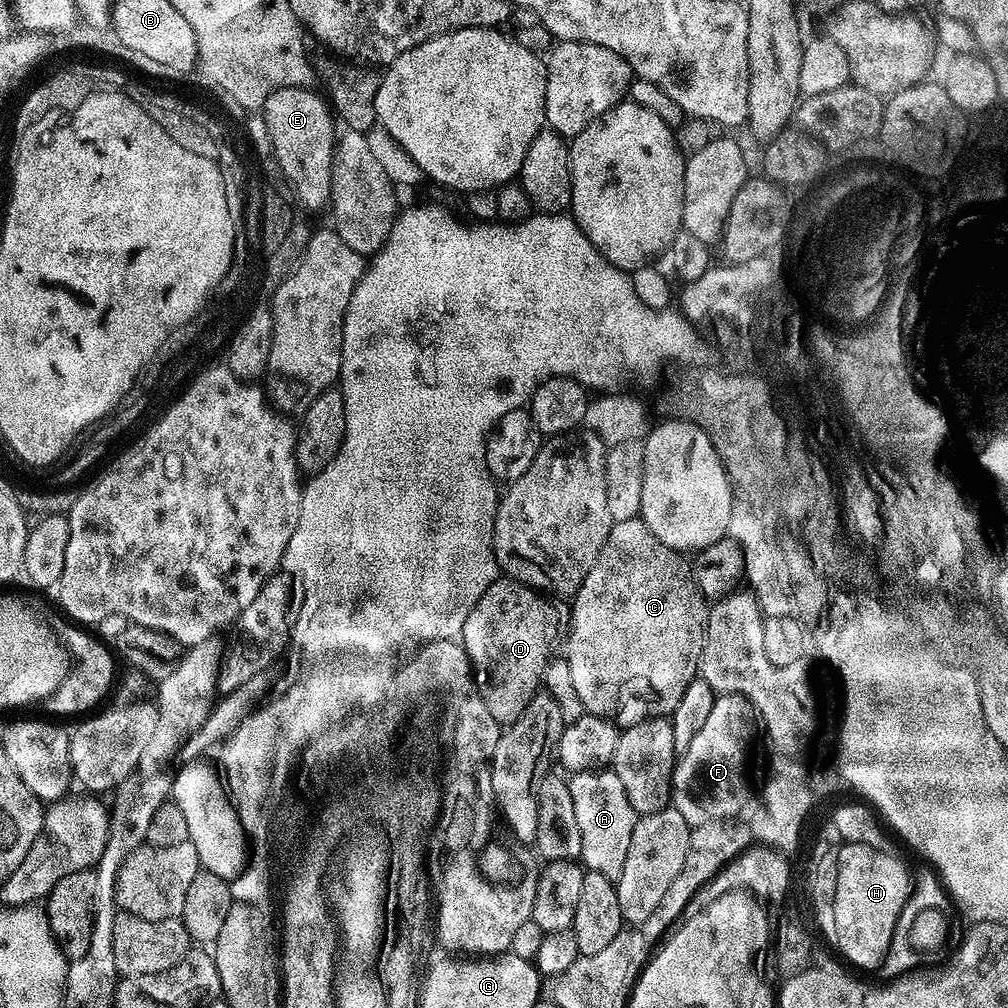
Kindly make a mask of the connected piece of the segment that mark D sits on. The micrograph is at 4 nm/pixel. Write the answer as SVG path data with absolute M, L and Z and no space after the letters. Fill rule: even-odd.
M497 578L489 583L486 594L478 598L474 610L470 610L470 618L466 618L462 643L472 660L476 687L480 689L486 702L486 710L494 714L501 726L515 724L541 691L544 671L553 655L552 639L556 636L556 608L551 602L553 603L547 595L537 592L534 588L527 588L522 582L511 578Z

